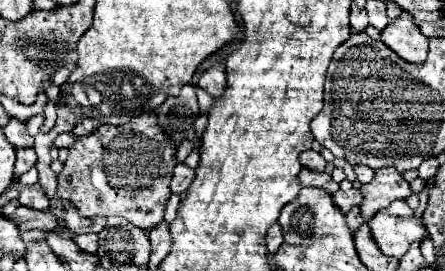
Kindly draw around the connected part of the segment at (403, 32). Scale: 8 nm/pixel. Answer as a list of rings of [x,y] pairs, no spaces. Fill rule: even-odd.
[[[395,18],[393,24],[381,32],[381,42],[407,62],[423,62],[427,58],[429,40],[413,20]]]

